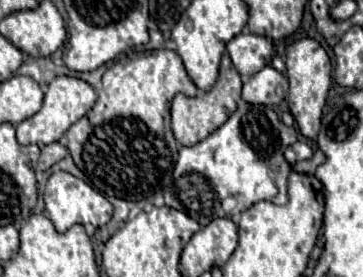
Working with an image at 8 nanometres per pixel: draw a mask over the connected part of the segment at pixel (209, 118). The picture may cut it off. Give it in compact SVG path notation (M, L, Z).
M225 52L221 58L221 68L219 68L219 78L215 86L209 92L197 92L197 96L189 98L185 94L177 94L171 102L171 130L175 134L175 140L183 146L193 146L207 138L217 126L221 126L229 114L237 110L237 100L241 98L241 76L231 64L229 54Z

